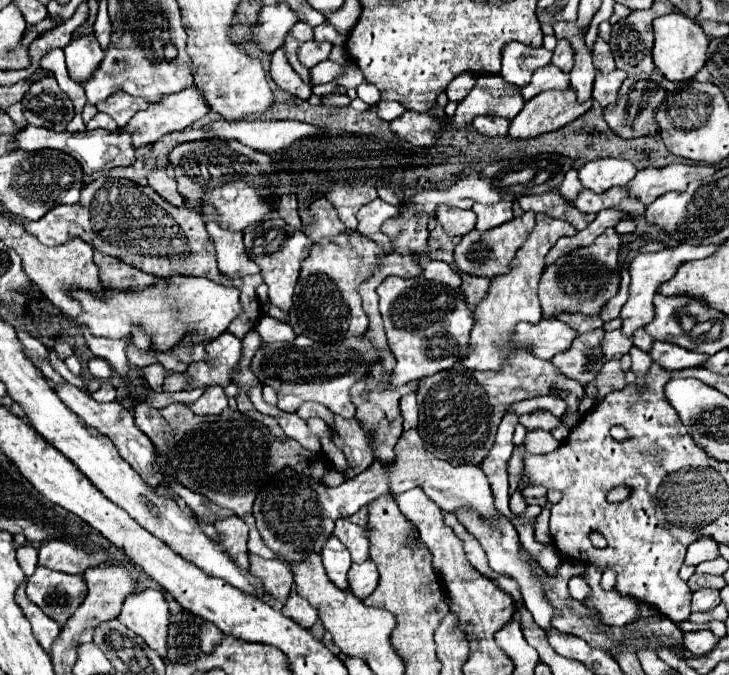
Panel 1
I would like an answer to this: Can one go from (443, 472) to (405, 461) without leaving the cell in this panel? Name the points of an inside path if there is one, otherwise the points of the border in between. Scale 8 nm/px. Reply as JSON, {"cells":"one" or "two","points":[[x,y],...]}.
{"cells":"one","points":[[424,470]]}

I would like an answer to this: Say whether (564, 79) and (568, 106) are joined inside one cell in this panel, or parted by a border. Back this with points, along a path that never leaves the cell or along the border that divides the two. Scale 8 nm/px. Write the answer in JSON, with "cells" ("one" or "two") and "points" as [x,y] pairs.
{"cells":"two","points":[[525,101],[531,100],[532,98],[534,98],[534,96],[540,94],[540,92],[555,89],[567,90],[570,87]]}

